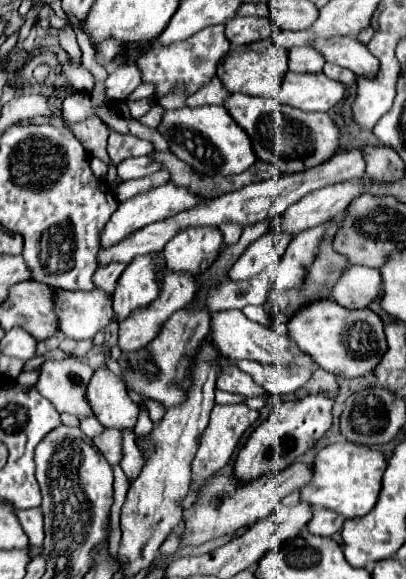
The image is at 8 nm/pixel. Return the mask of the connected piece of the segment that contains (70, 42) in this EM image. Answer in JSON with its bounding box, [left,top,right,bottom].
[58,26,80,64]

